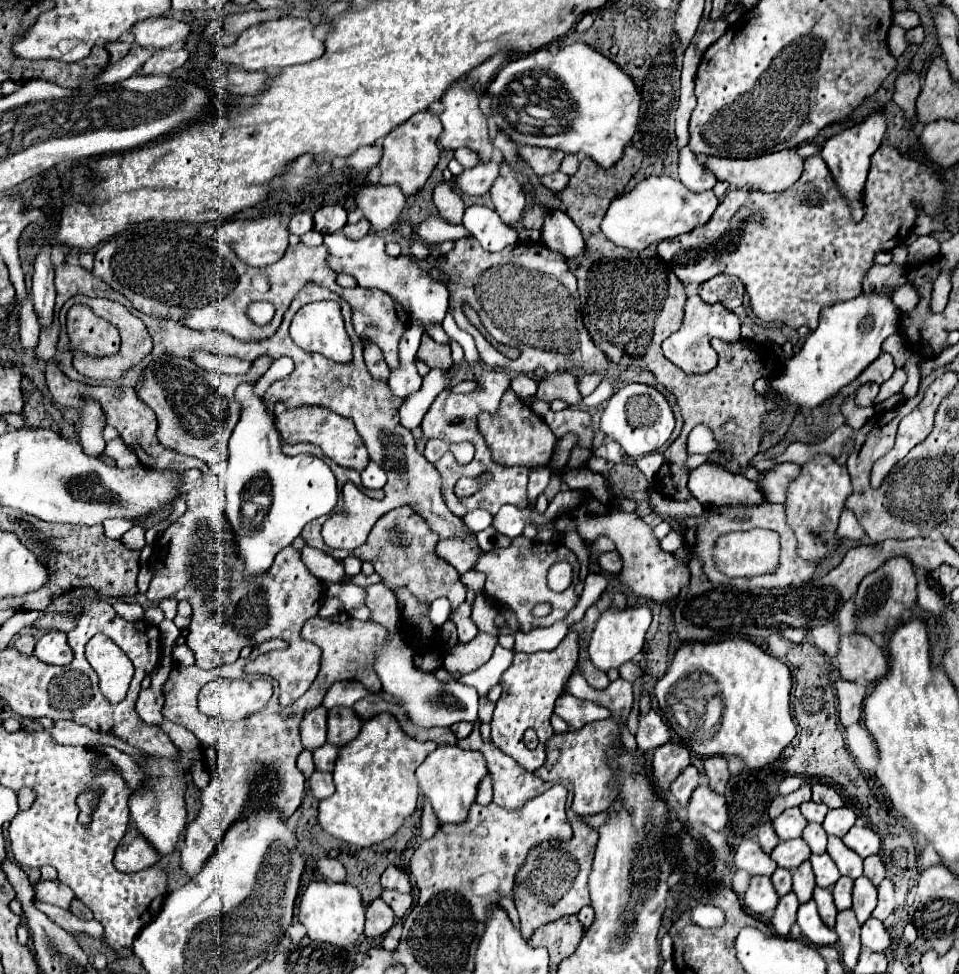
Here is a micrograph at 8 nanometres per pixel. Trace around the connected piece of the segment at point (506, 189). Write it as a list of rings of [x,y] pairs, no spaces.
[[[505,161],[499,165],[499,177],[493,181],[489,195],[493,199],[495,211],[501,219],[505,219],[505,223],[515,225],[521,219],[525,211],[525,195],[515,171]]]

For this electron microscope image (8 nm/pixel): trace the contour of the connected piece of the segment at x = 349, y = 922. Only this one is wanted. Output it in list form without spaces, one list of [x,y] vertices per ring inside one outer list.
[[[313,881],[301,893],[299,921],[305,925],[307,937],[311,941],[323,941],[345,949],[349,945],[359,945],[359,939],[363,935],[363,925],[365,925],[365,909],[361,903],[361,895],[349,883]]]

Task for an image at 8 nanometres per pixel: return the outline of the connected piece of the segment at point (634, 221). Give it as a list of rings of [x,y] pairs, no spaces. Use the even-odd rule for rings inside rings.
[[[647,177],[633,191],[625,193],[623,197],[611,203],[601,223],[601,231],[615,245],[641,251],[655,241],[679,237],[683,233],[693,231],[697,225],[705,225],[717,205],[719,199],[713,191],[693,193],[681,181],[675,181],[671,177]]]

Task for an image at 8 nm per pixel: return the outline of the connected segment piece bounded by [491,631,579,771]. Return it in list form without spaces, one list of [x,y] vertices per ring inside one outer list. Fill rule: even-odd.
[[[569,631],[567,637],[553,651],[537,651],[537,653],[515,653],[511,667],[501,675],[503,693],[497,701],[493,721],[491,721],[491,739],[493,743],[511,755],[521,767],[527,771],[535,771],[545,763],[545,741],[553,735],[553,727],[549,717],[553,713],[555,699],[563,693],[567,679],[571,677],[579,659],[579,637],[577,631]],[[527,729],[535,729],[539,737],[537,751],[529,751],[523,743],[523,733]]]

